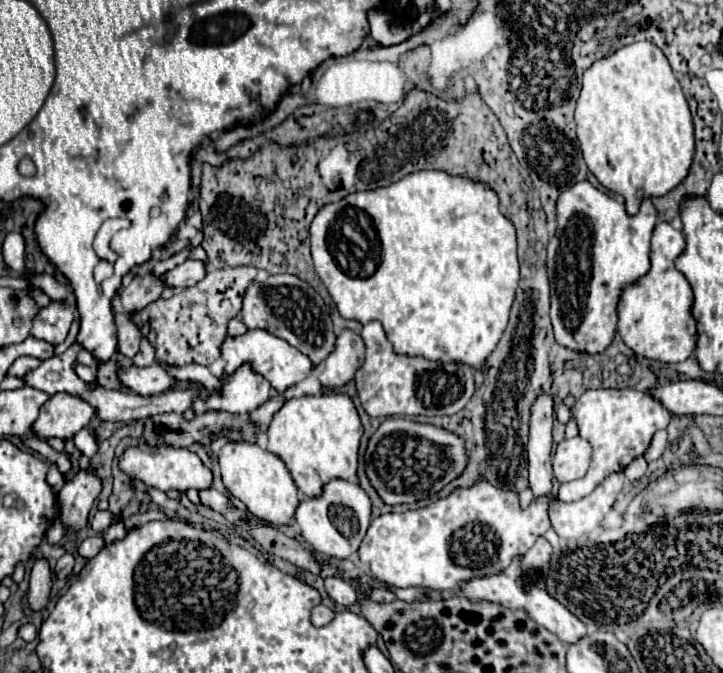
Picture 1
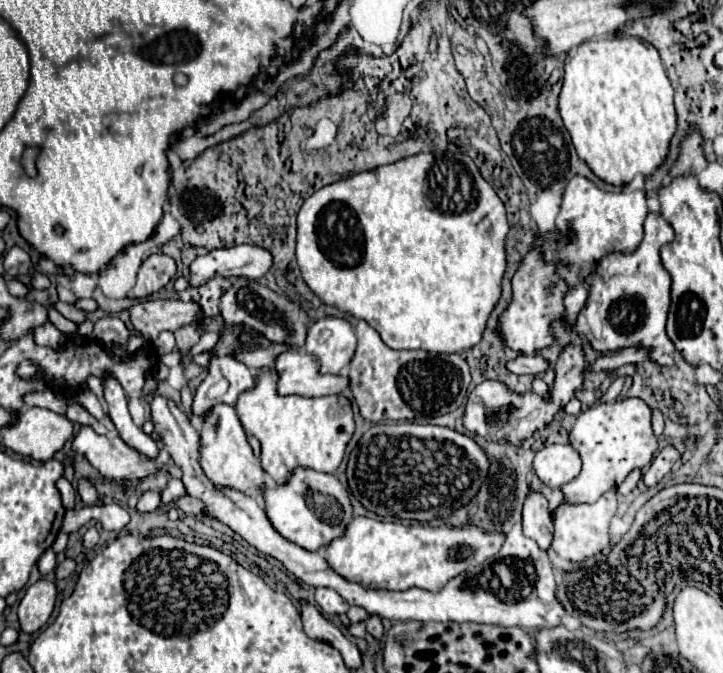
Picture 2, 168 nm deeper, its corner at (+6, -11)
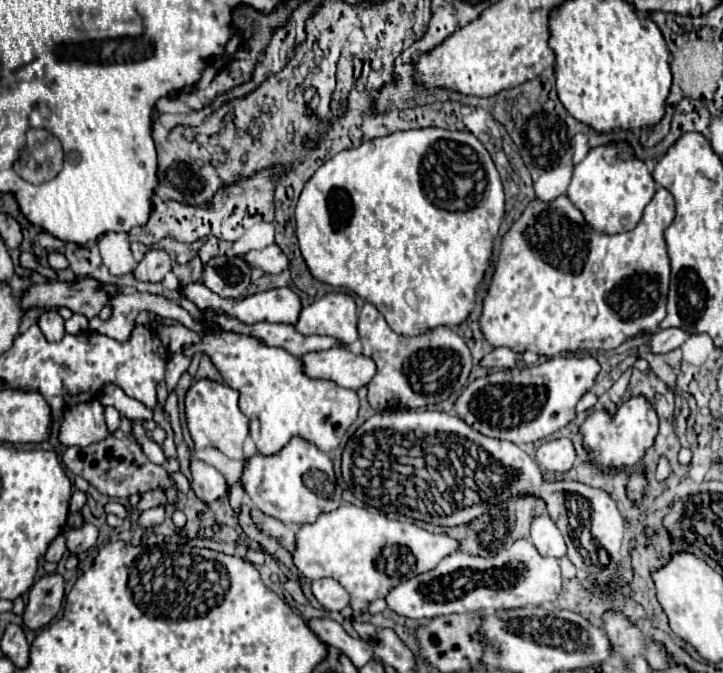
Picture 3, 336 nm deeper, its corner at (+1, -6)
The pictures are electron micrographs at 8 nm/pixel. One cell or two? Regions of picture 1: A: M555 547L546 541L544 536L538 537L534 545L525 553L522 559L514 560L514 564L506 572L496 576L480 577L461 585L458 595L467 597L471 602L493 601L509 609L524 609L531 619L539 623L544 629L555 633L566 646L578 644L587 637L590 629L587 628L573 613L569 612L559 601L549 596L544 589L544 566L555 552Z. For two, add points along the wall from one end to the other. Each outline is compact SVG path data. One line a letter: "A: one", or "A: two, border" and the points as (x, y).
A: one

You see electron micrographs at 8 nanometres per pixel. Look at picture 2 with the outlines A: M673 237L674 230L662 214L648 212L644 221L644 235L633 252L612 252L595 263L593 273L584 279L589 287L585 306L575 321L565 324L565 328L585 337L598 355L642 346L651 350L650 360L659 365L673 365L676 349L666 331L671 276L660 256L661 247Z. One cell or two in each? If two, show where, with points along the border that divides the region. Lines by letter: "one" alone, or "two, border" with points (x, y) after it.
A: one

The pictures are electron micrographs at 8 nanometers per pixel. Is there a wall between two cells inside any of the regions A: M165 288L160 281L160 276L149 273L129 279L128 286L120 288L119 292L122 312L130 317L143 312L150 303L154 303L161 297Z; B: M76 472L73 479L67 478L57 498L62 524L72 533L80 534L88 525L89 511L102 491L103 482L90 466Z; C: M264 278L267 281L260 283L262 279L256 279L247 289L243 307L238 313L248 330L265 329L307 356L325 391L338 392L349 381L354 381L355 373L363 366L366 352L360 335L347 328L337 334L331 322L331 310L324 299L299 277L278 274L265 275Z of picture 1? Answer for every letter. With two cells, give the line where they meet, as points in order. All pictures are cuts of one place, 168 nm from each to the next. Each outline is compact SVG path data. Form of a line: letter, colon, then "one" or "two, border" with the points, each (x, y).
A: one
B: one
C: two, border (337, 334), (337, 342), (333, 351), (316, 369)

